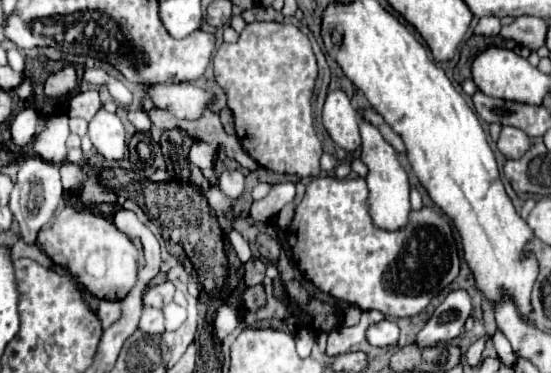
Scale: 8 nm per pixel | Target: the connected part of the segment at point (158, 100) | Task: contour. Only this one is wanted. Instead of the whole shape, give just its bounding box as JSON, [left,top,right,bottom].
[144,83,214,119]

